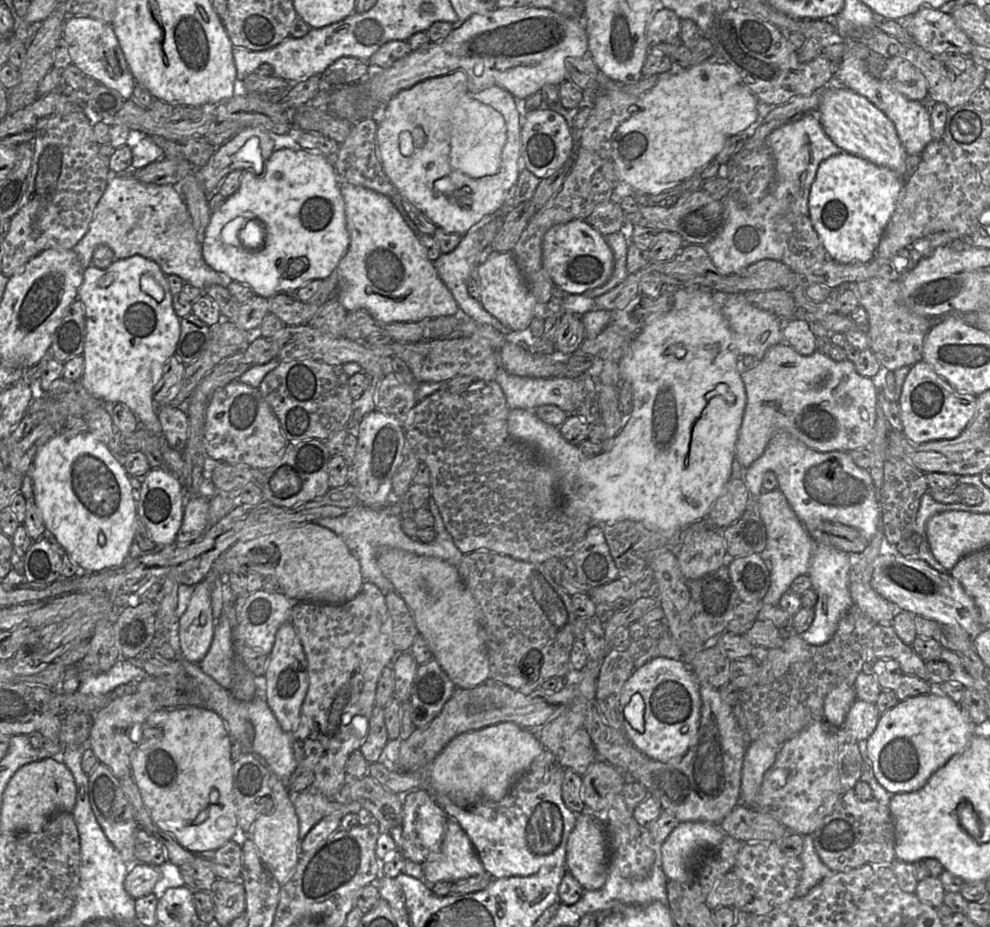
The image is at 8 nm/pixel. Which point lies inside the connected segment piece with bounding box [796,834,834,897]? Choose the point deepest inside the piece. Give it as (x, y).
(814, 870)

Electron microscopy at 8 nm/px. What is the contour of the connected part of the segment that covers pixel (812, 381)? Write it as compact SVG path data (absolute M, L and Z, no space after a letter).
M785 342L771 346L757 366L740 374L746 391L746 407L736 443L735 459L744 467L760 458L772 436L784 431L814 450L820 452L849 452L869 447L876 430L877 389L872 378L861 376L849 360L834 361L828 355L815 351L804 356Z

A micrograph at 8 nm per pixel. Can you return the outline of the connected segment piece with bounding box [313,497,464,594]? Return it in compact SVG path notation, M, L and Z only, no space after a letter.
M394 497L391 503L379 509L372 509L363 505L358 505L341 516L321 518L313 523L317 523L337 534L346 544L351 554L360 563L361 574L364 582L374 584L383 594L386 594L394 591L394 589L392 583L382 573L377 562L378 550L381 547L400 549L417 556L438 558L448 562L454 567L458 567L463 558L464 554L462 554L455 546L451 535L446 530L434 498L428 499L427 508L433 516L433 530L435 531L435 539L428 544L414 540L402 531L399 498Z

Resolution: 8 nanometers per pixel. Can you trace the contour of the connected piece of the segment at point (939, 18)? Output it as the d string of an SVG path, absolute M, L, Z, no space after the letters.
M922 7L914 14L896 20L900 20L914 41L927 52L940 55L947 50L956 50L971 57L974 43L951 14Z

